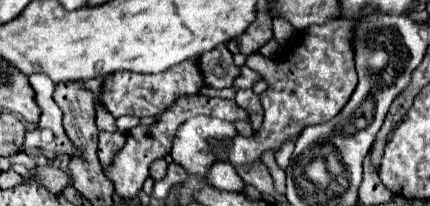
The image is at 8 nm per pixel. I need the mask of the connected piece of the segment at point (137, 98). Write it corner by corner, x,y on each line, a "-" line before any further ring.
190,57
188,61
168,69
166,73
158,75
144,75
144,73
112,73
112,77
106,77
102,83
102,93
100,93
100,103
114,119
122,115
134,115
134,117
150,117
150,115
160,115
176,97
182,95
196,95
204,87
204,75
200,73
198,67
198,57

